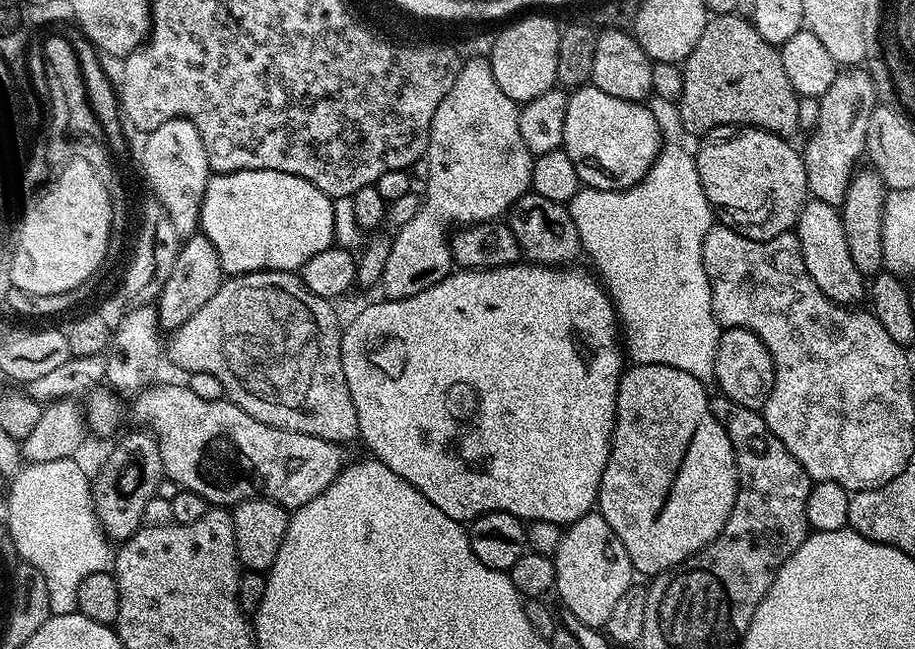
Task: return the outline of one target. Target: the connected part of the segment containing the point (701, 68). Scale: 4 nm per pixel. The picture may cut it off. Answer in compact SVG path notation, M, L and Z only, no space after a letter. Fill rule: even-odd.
M739 14L713 15L682 67L680 124L695 138L723 124L761 128L785 138L797 134L800 97L790 86L790 78L786 78L779 47L766 42L751 19Z

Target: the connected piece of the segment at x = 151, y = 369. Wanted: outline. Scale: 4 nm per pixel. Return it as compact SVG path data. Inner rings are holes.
M151 303L138 304L128 308L129 312L115 325L111 333L111 343L105 355L105 376L107 387L124 398L135 397L153 383L160 372L162 360L162 329L155 307Z

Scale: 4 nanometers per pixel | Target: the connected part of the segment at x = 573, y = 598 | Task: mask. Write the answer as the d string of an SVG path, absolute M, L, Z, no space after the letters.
M593 510L563 529L563 536L554 559L556 561L554 592L555 595L560 595L561 605L586 626L603 629L607 625L611 612L614 611L614 606L618 603L618 598L622 598L622 594L626 594L626 590L633 587L634 584L632 580L634 569L630 562L630 554L626 554L626 546L618 542L618 534L610 530L606 518L601 516L599 511Z

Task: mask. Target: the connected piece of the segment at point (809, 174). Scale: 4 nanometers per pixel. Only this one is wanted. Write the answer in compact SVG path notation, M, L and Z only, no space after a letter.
M840 70L837 71L834 82L830 82L830 90L826 90L819 101L821 113L818 114L818 122L807 137L808 145L802 148L806 182L809 193L815 199L840 206L858 171L856 163L860 156L862 160L865 155L866 126L870 122L870 114L877 106L878 93L867 71Z

